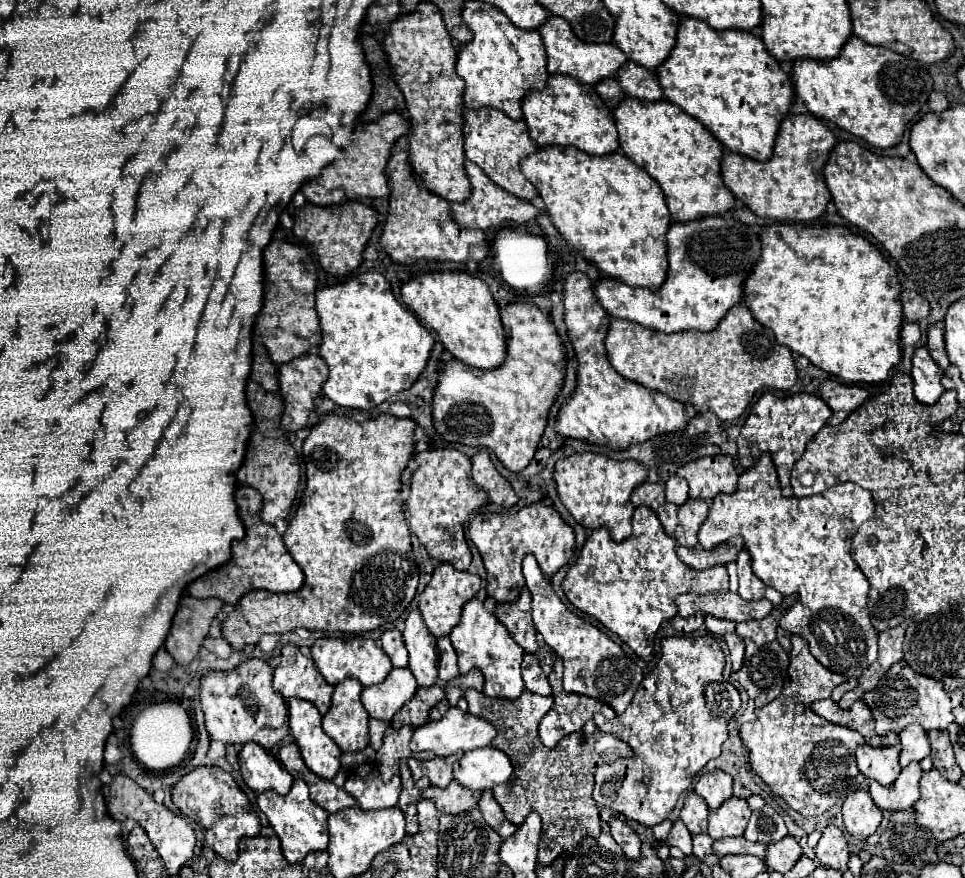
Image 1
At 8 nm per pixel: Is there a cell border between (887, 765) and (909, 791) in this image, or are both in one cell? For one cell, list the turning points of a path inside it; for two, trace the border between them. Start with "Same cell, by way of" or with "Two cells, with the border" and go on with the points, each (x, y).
Two cells, with the border (868, 782), (875, 780), (877, 783), (881, 783), (882, 786), (891, 786), (891, 783), (897, 780), (902, 768)

